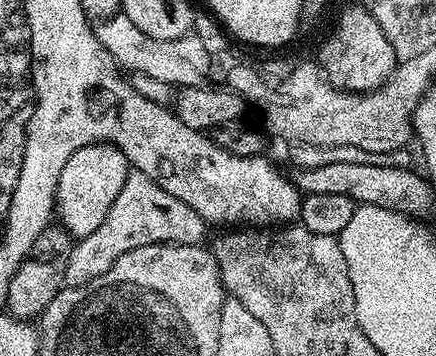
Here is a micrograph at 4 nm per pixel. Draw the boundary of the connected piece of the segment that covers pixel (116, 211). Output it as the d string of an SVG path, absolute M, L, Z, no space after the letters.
M128 171L125 186L121 186L121 194L109 206L109 214L105 214L105 222L93 230L93 234L76 239L71 245L69 262L65 266L65 284L69 288L80 288L93 278L101 278L121 254L133 250L137 246L150 244L198 244L202 245L203 235L209 231L206 220L193 210L193 206L185 206L181 198L173 198L169 190L161 190L149 174Z

